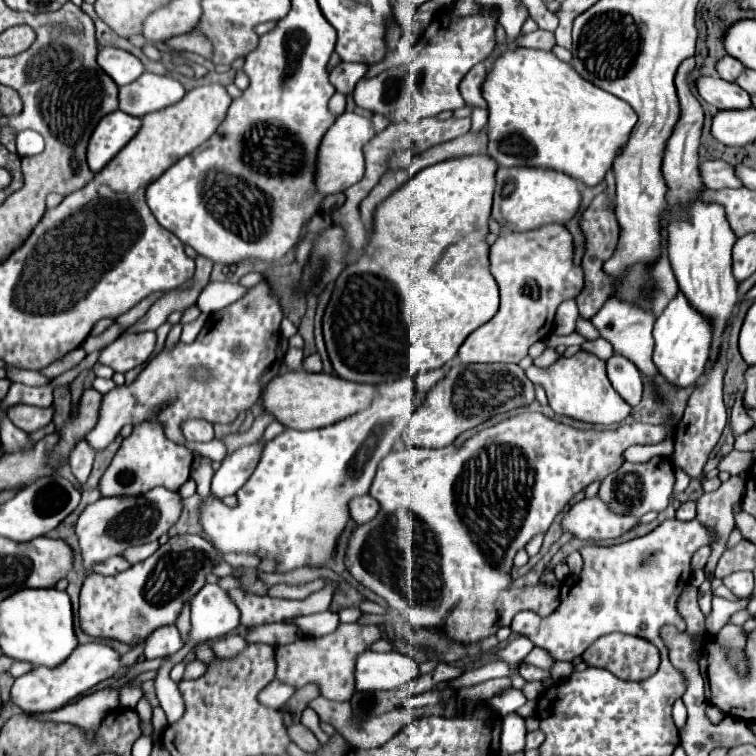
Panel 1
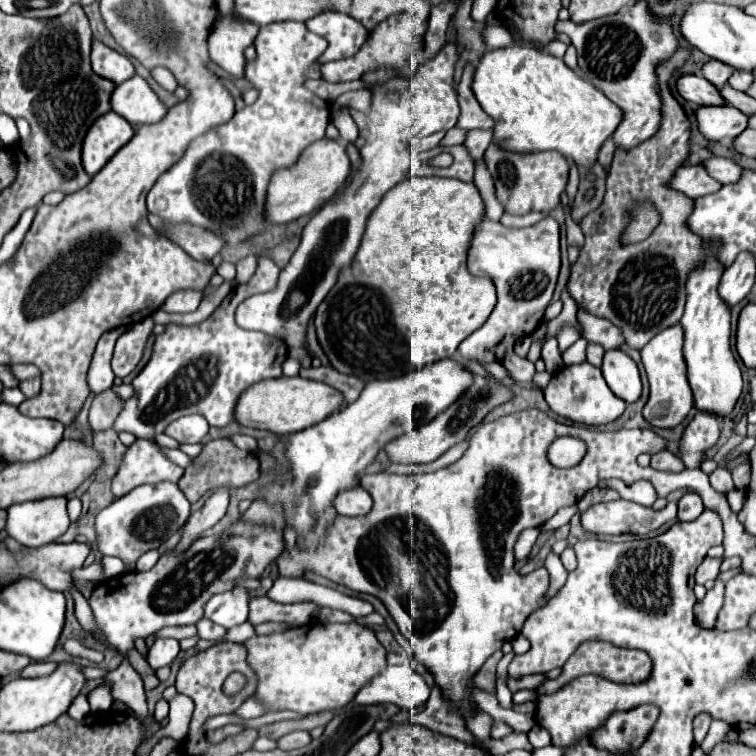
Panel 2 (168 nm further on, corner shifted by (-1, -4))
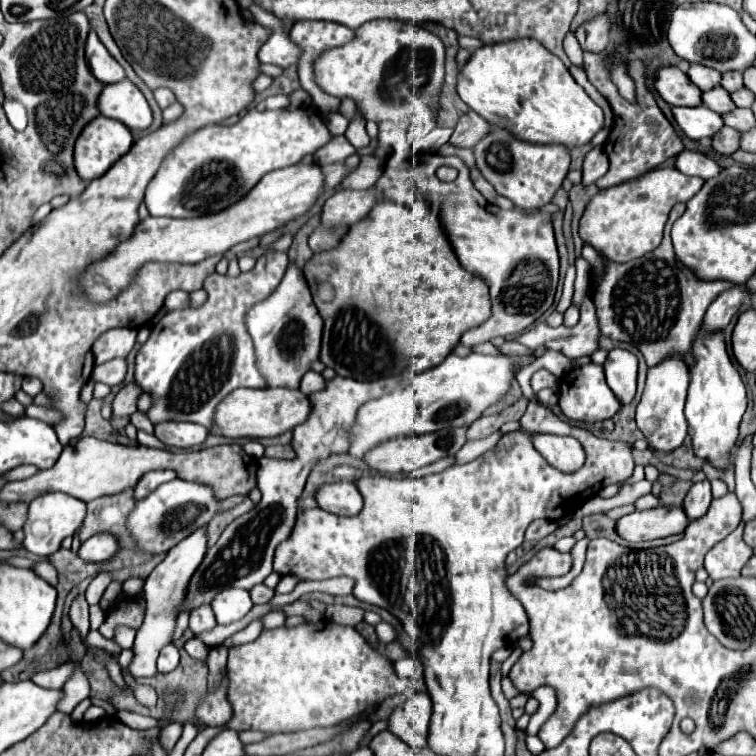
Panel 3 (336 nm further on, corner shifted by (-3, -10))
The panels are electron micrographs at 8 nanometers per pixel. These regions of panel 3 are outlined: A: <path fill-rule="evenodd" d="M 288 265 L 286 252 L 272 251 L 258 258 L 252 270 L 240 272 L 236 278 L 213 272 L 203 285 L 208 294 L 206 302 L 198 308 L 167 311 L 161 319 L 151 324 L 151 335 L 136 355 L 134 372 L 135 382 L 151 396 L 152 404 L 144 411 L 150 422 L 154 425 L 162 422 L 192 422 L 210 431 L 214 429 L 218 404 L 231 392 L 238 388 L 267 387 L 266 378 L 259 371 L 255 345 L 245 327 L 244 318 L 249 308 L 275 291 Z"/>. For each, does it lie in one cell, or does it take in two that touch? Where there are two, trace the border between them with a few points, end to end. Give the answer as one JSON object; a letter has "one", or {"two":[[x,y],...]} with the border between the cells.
{"A":"one"}

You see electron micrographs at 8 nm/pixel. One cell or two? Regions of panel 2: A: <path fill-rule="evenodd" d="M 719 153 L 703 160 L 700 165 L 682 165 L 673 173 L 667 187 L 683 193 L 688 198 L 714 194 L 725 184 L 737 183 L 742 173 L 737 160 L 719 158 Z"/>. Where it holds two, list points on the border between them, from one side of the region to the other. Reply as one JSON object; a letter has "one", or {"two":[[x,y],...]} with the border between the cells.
{"A":{"two":[[699,165],[713,178],[724,184]]}}

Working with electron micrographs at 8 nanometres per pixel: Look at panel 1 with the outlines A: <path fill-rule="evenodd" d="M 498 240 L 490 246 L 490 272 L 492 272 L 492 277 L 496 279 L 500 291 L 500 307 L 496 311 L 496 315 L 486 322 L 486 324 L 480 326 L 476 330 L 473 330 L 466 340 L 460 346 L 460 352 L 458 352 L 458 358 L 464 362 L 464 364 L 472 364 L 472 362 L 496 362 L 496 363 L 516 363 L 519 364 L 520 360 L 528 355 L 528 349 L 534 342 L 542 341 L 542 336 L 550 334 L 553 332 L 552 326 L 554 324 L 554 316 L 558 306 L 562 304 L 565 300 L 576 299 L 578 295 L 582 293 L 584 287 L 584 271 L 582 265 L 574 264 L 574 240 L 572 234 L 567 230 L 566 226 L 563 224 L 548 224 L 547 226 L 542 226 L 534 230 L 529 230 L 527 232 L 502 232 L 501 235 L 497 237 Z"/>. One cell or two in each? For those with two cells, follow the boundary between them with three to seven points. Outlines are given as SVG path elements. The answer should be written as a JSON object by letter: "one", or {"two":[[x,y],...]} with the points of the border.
{"A":"one"}

